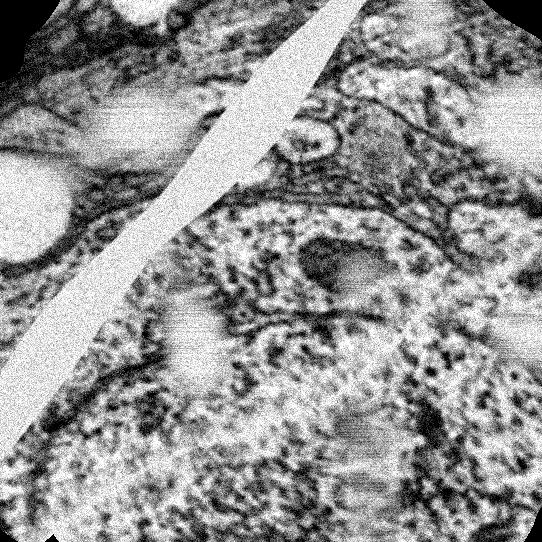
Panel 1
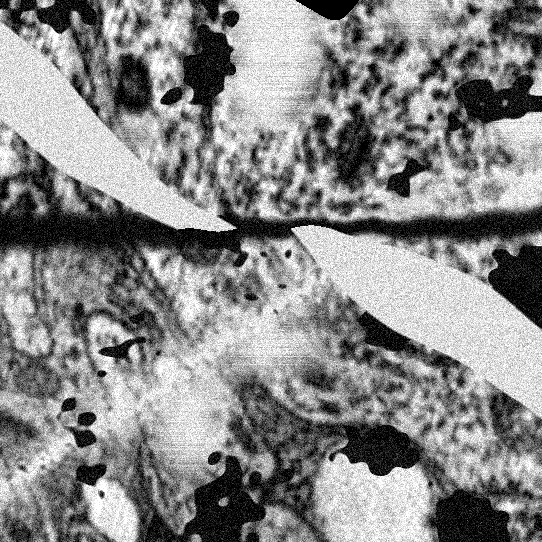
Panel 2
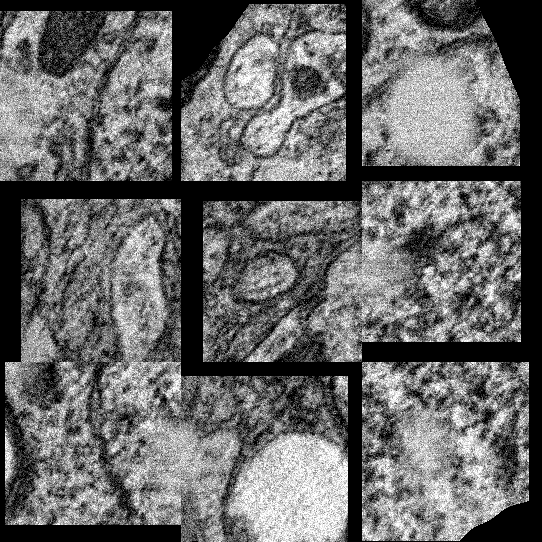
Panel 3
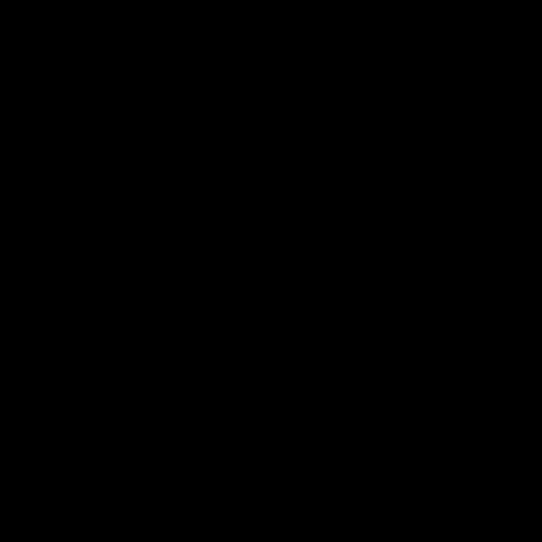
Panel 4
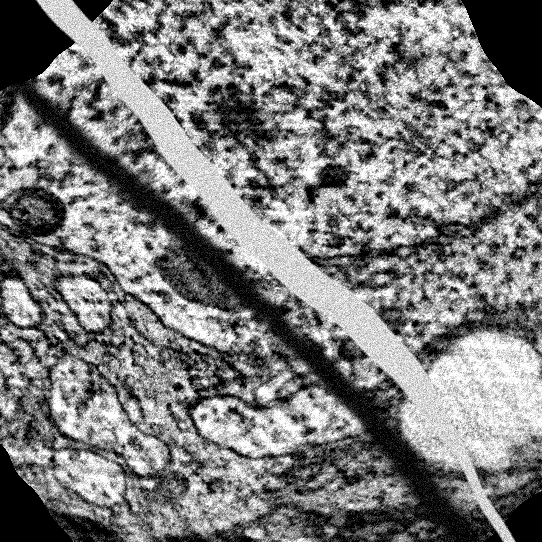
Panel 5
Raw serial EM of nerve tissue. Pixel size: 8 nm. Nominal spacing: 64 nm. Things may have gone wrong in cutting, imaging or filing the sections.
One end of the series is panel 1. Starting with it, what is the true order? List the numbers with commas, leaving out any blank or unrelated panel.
1, 2, 5, 3

